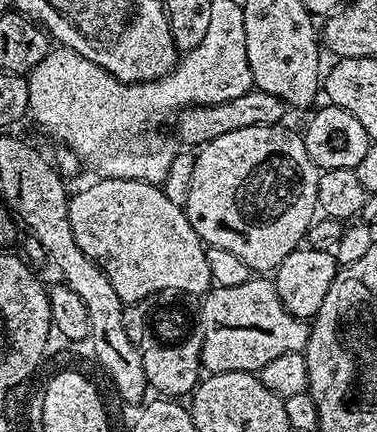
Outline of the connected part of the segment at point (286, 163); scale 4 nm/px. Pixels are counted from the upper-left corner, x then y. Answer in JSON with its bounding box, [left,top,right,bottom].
[185,124,319,271]

